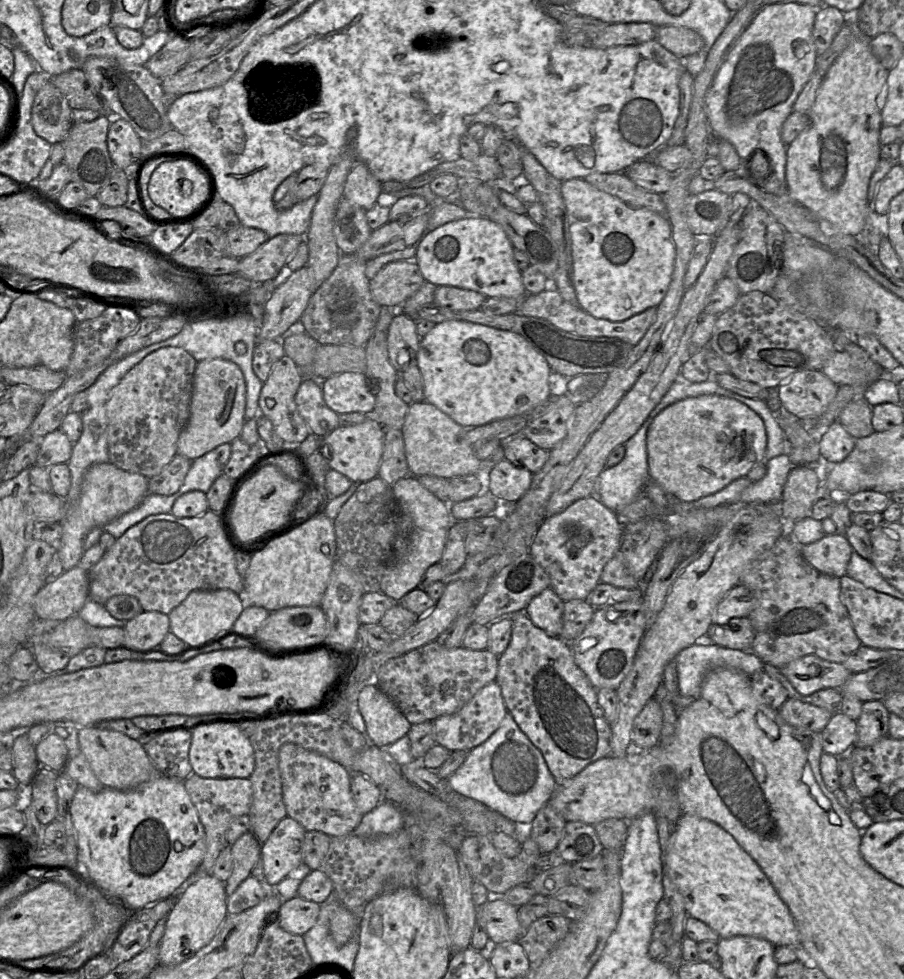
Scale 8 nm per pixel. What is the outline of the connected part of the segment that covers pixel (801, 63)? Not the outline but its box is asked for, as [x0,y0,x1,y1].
[705,1,818,184]

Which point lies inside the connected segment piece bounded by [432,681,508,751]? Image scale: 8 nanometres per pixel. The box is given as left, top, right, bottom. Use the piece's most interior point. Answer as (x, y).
(474, 723)

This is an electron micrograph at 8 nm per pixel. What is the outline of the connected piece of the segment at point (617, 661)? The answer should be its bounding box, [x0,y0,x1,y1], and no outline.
[568,596,646,690]

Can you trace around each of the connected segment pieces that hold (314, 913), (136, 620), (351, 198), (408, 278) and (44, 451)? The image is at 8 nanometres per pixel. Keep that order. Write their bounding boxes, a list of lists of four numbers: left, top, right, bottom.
[[278,895,320,935],[124,611,170,651],[343,162,382,210],[370,261,425,307],[35,429,73,469]]

